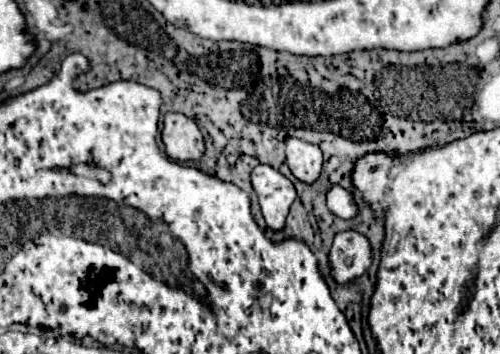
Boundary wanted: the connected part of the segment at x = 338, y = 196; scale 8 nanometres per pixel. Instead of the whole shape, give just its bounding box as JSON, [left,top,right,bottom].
[327,184,357,220]

